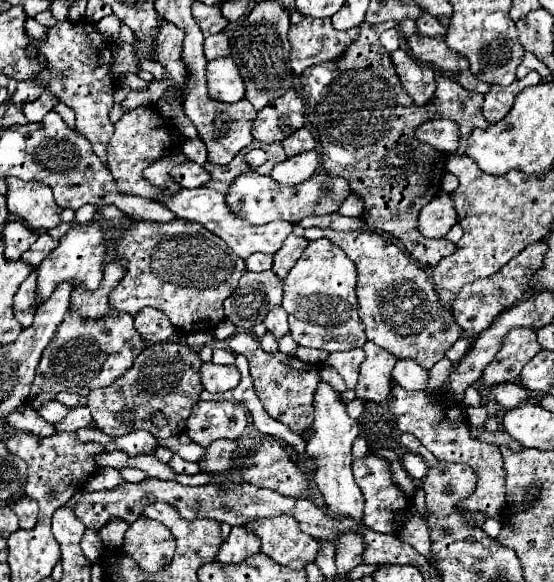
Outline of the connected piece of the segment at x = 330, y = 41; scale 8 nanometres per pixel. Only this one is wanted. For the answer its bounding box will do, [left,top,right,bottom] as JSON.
[289,18,359,76]

